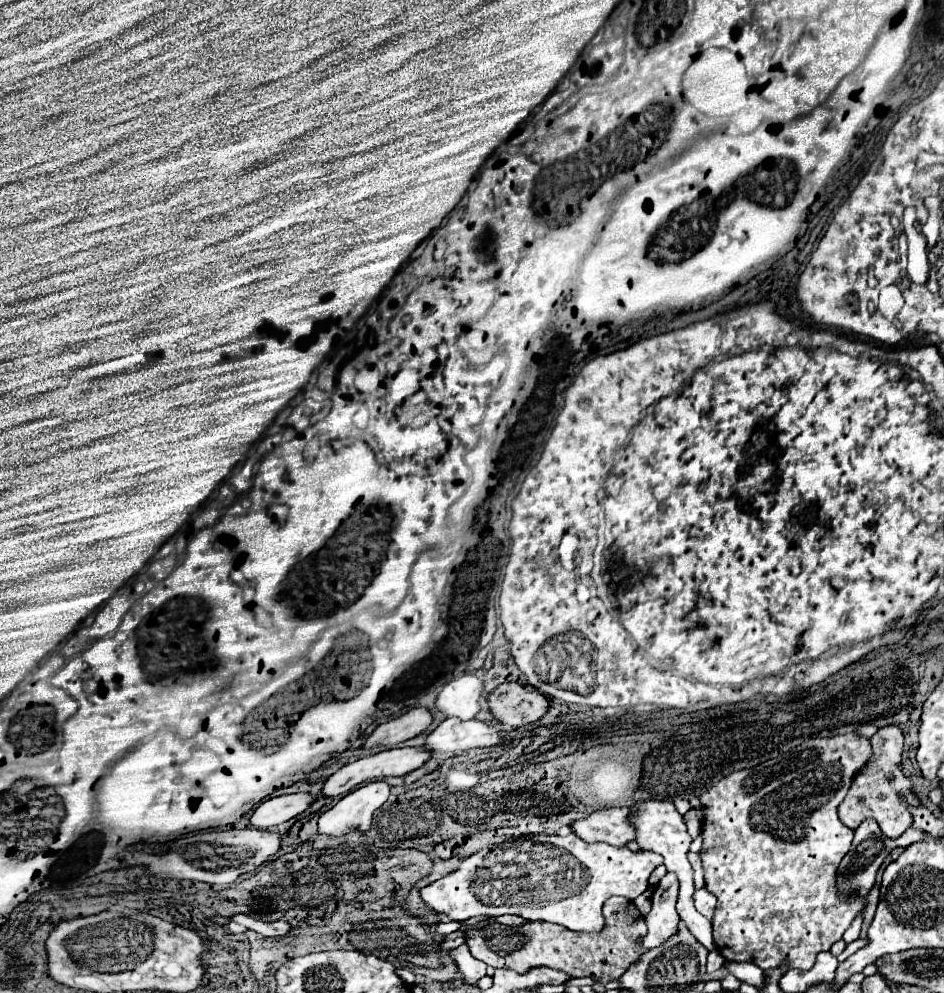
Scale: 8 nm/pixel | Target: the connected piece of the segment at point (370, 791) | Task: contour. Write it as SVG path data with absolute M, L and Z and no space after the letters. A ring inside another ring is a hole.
M384 780L368 782L362 788L346 794L336 806L322 812L318 818L320 836L346 836L350 832L366 834L374 824L374 814L390 796L390 786Z

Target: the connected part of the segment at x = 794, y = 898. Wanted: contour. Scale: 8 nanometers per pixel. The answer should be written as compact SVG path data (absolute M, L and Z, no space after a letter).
M850 732L844 736L832 736L832 738L812 738L804 744L800 744L798 748L766 760L764 764L758 764L750 770L740 770L740 772L732 772L730 776L726 776L724 780L720 780L718 784L710 784L698 790L699 799L702 804L708 808L706 814L706 822L704 822L704 846L700 850L702 862L704 862L704 872L706 872L706 888L708 892L712 892L718 900L716 906L716 914L712 918L712 936L714 936L714 944L716 950L724 956L724 960L728 962L752 962L756 966L760 966L762 970L770 970L770 968L778 968L782 962L788 964L788 968L798 968L802 972L810 970L814 966L816 954L830 950L834 942L838 942L844 934L844 930L850 926L850 922L854 920L856 914L860 914L864 910L864 900L852 900L852 902L840 902L836 896L836 870L838 864L842 862L842 858L848 854L850 846L852 846L852 838L854 838L854 830L850 830L848 826L844 826L838 818L838 804L844 800L854 774L868 762L870 758L870 740Z

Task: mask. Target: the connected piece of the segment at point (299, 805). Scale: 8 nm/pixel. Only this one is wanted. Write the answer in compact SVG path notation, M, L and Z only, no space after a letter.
M286 794L286 796L264 800L258 804L258 808L250 812L250 822L254 828L264 830L296 820L302 814L306 814L310 806L318 802L318 798L320 796L312 796L312 794Z

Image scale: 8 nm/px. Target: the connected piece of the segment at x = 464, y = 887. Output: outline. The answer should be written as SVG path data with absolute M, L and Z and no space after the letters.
M560 830L560 835L536 834L504 846L490 850L486 856L466 858L456 872L424 886L420 890L422 900L456 922L484 914L512 914L526 920L558 922L576 932L602 932L606 926L602 902L610 896L636 900L648 890L652 870L662 864L662 858L654 852L634 854L630 848L588 844L572 831L564 835L564 830Z

